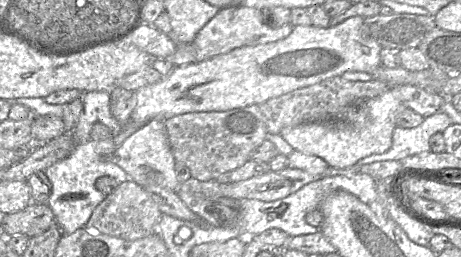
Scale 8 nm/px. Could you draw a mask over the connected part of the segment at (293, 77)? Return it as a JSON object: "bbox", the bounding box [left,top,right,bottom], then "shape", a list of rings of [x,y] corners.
{"bbox":[113,16,382,148],"shape":[[[354,16],[327,28],[314,25],[297,25],[284,39],[255,46],[242,46],[201,62],[174,67],[167,76],[163,76],[157,83],[136,90],[137,105],[132,112],[131,119],[124,125],[120,133],[113,137],[113,142],[118,148],[130,135],[152,119],[169,119],[185,113],[222,112],[250,105],[260,105],[271,98],[335,76],[341,76],[347,71],[373,74],[381,65],[380,52],[382,47],[370,36],[362,34],[363,24],[363,17]]]}

